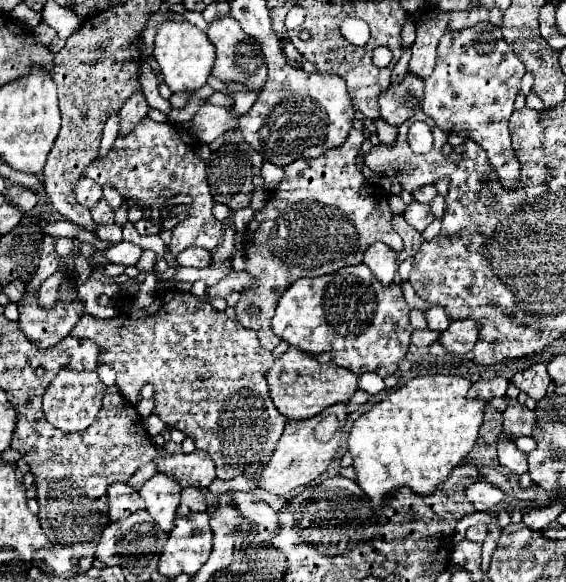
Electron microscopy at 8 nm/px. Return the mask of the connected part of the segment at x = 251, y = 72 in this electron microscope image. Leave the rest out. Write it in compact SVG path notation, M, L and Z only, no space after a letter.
M221 16L221 18L213 20L205 34L213 42L215 52L217 52L211 74L223 82L227 82L227 80L245 82L245 84L249 84L251 90L261 90L261 86L265 84L265 78L267 78L267 64L265 64L263 52L259 50L259 42L255 42L255 38L249 38L247 34L243 34L243 28L231 16Z

